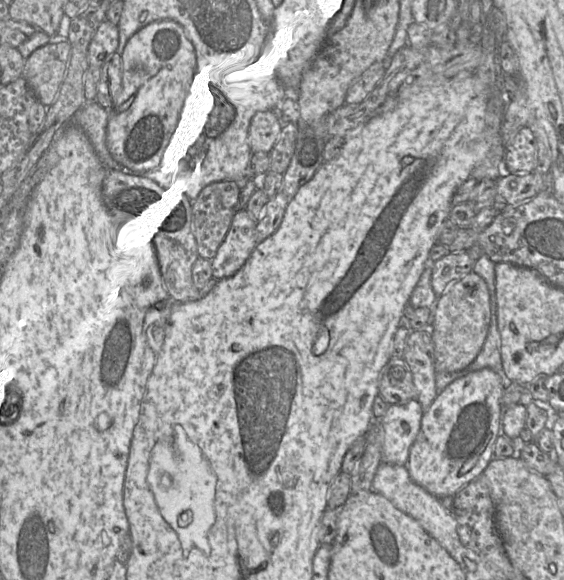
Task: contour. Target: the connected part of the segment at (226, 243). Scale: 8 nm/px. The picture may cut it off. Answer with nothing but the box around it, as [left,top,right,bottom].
[211,208,257,279]

